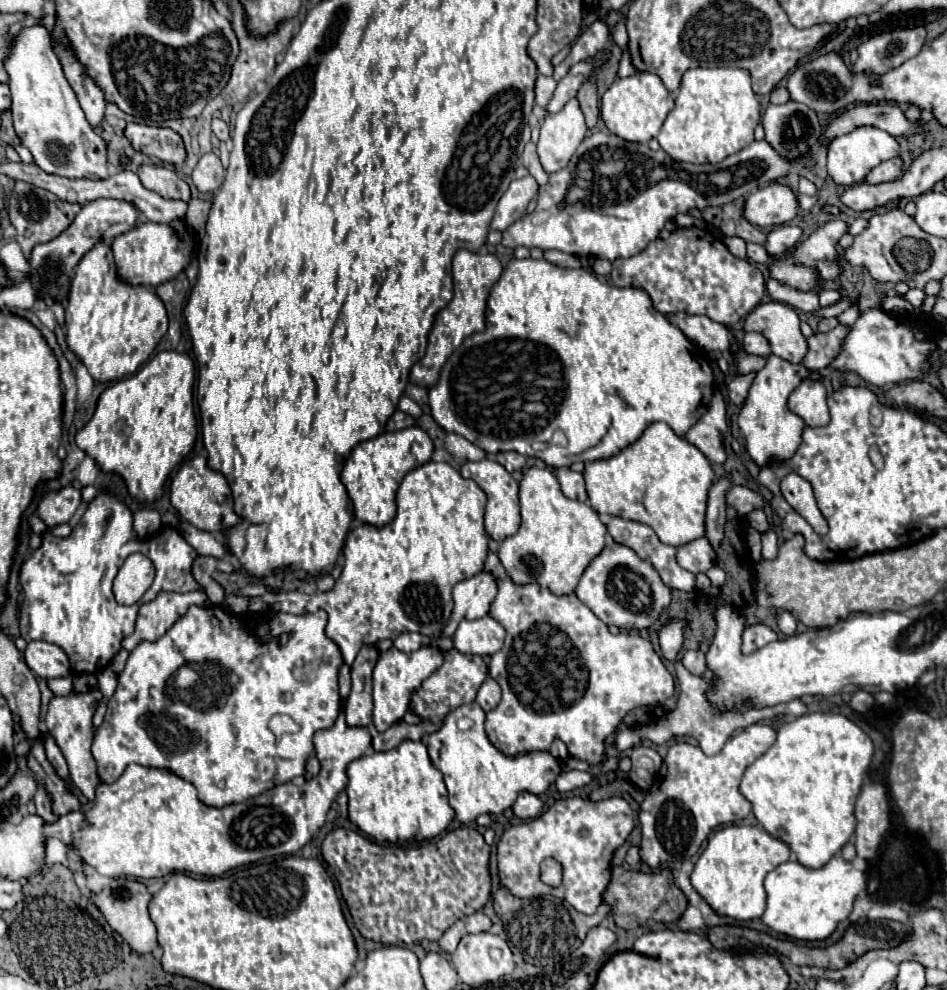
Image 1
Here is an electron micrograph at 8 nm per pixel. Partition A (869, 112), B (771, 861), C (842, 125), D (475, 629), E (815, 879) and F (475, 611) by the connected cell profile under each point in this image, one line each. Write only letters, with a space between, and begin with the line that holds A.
A C
B
D
E
F

